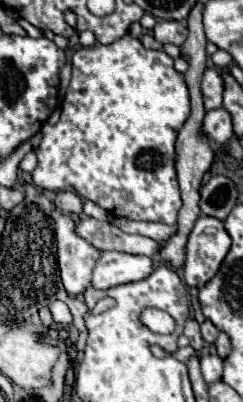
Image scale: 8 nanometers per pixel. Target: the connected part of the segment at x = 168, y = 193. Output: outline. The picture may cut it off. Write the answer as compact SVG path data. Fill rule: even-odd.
M125 34L113 44L77 48L71 58L73 76L67 88L61 118L55 126L43 126L43 140L35 150L39 164L33 170L33 184L47 190L73 188L81 198L93 200L113 216L129 220L175 224L181 196L175 172L175 138L189 118L189 92L183 74L173 68L173 58L163 50L147 50Z

